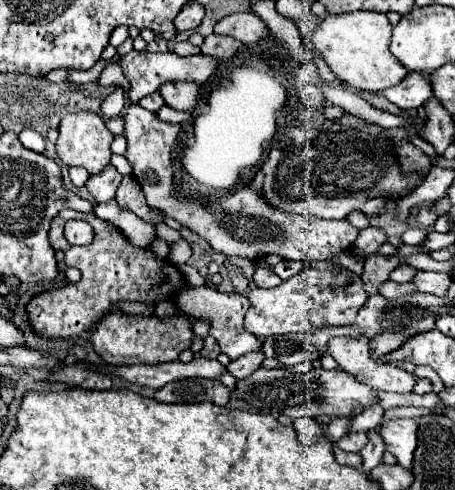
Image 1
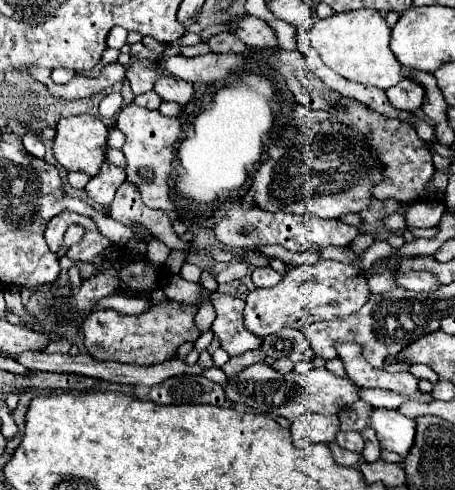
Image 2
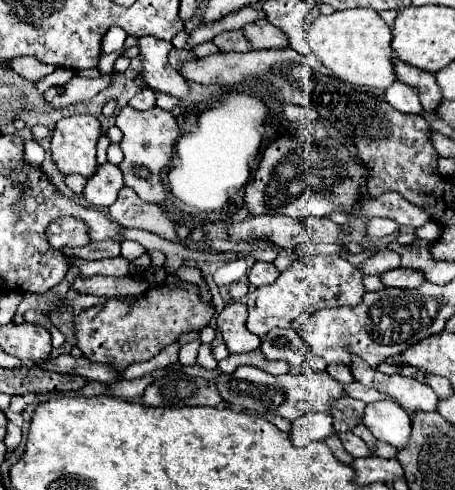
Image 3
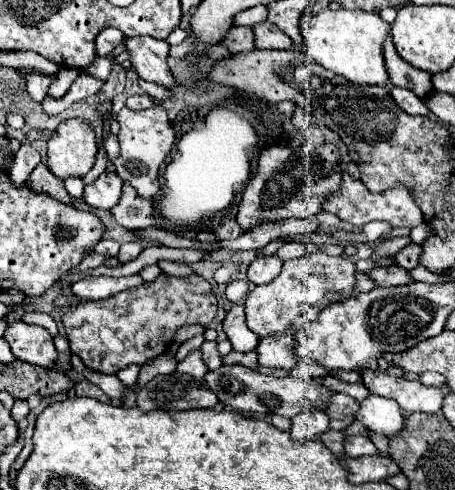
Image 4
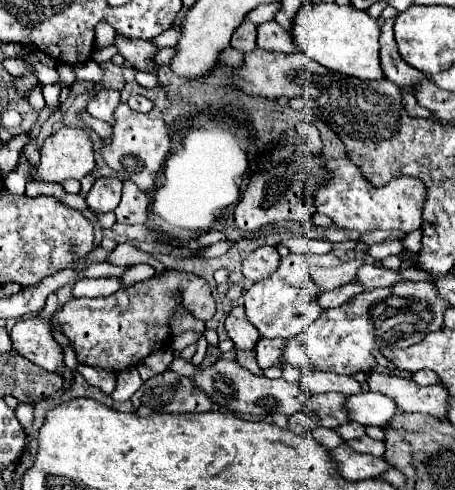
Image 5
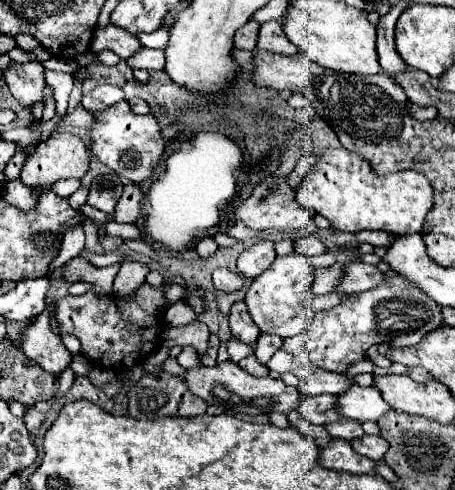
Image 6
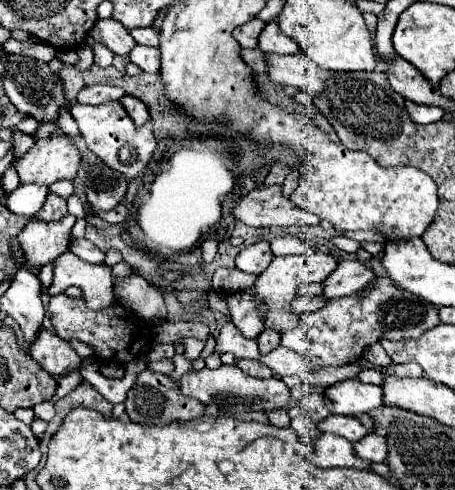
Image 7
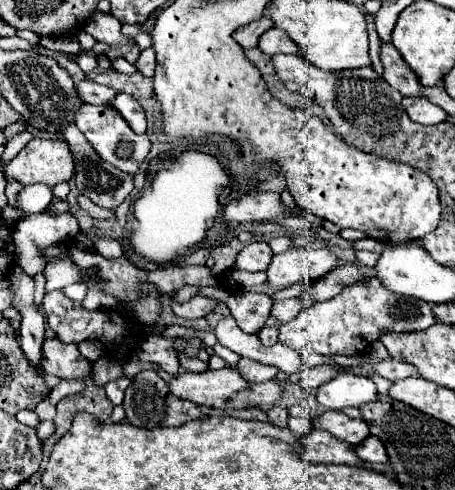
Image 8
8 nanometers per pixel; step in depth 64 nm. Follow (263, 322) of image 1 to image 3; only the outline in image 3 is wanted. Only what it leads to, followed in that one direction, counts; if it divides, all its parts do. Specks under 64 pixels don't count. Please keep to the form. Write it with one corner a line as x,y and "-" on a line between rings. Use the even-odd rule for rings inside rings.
308,256
292,262
276,280
276,284
252,288
246,296
248,304
248,330
256,336
266,336
272,328
298,330
308,316
322,308
340,304
358,304
364,296
362,272
340,256

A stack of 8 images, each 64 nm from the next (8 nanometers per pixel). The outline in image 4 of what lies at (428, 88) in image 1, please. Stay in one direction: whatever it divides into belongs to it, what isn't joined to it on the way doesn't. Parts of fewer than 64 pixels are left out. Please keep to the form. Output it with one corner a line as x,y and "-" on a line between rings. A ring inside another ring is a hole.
392,86
390,92
392,92
392,98
396,100
396,104
400,104
400,108
404,108
404,112
408,112
408,114
422,114
422,116
428,114
426,104
412,90

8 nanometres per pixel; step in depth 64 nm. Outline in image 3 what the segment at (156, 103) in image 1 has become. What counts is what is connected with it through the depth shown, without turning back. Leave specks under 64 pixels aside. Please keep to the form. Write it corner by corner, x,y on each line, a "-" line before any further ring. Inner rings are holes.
144,88
140,94
136,94
134,98
128,100
128,106
134,110
148,110
156,104
156,94
150,88

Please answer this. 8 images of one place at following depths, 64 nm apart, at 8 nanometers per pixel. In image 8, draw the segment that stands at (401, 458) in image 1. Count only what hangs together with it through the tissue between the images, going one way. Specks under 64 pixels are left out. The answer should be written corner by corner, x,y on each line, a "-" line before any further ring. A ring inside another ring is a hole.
338,374
326,384
316,388
318,402
328,410
342,410
348,406
360,406
378,398
376,384
358,374

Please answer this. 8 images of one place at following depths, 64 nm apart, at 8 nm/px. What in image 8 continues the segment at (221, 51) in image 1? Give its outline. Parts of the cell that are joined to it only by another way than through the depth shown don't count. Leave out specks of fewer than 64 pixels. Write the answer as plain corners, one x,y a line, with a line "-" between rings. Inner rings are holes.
262,16
260,20
250,22
250,24
242,26
242,28
238,28
232,36
234,36
234,40
236,40
242,48
256,48
260,34
264,34
264,32
270,30
270,28
272,28
272,20
268,20
266,16

